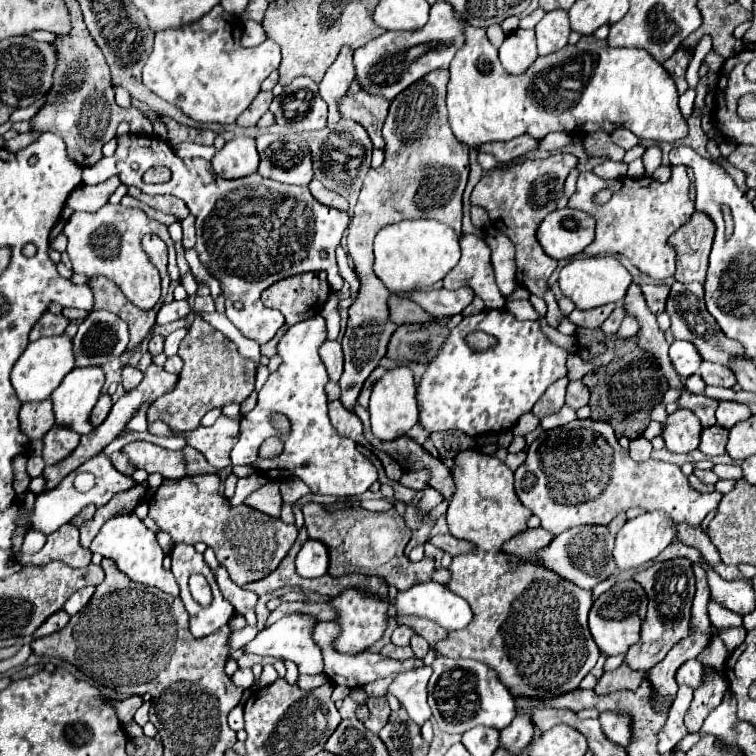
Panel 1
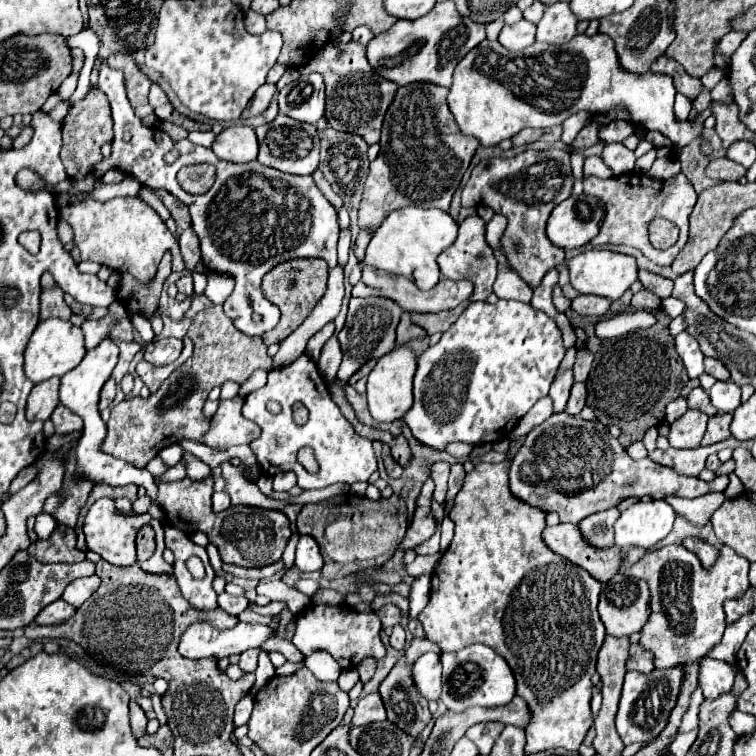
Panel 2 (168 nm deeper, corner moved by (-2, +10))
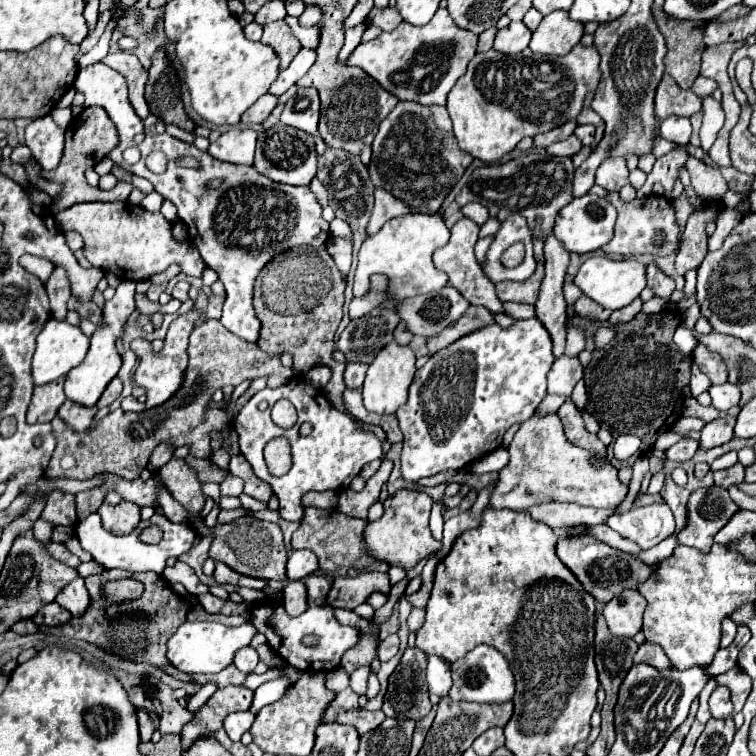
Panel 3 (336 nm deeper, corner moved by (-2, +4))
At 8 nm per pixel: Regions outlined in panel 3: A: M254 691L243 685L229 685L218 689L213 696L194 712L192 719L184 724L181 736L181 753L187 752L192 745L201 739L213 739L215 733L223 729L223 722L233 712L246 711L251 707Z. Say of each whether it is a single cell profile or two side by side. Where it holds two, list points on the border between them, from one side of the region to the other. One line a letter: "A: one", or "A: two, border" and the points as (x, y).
A: one

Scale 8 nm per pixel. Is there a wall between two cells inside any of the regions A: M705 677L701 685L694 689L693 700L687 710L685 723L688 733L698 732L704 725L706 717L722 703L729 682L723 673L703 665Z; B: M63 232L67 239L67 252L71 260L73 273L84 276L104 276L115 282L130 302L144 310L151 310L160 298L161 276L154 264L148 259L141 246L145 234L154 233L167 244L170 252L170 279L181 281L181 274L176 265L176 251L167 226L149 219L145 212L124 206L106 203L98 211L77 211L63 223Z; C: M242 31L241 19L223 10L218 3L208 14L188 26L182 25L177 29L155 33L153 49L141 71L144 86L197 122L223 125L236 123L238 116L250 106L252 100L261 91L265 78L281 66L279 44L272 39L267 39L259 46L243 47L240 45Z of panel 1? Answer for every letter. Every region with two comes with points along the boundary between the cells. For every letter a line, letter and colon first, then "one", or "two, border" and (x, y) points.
A: one
B: one
C: one

